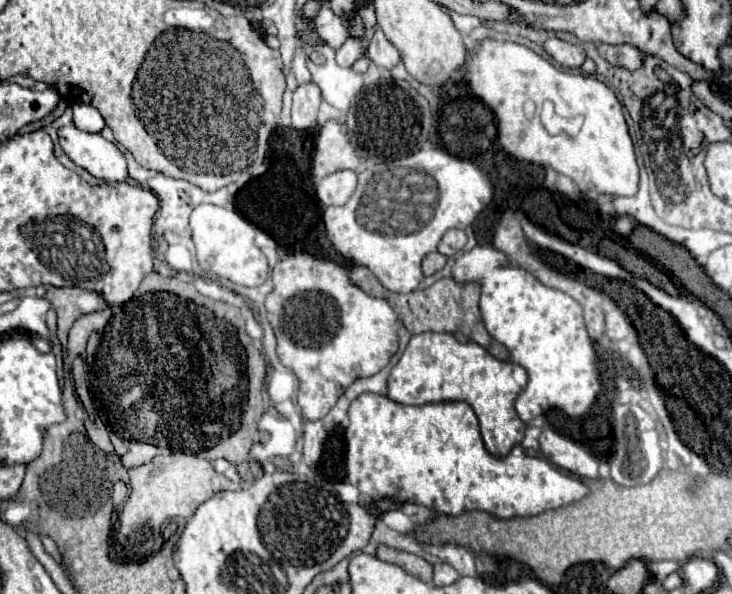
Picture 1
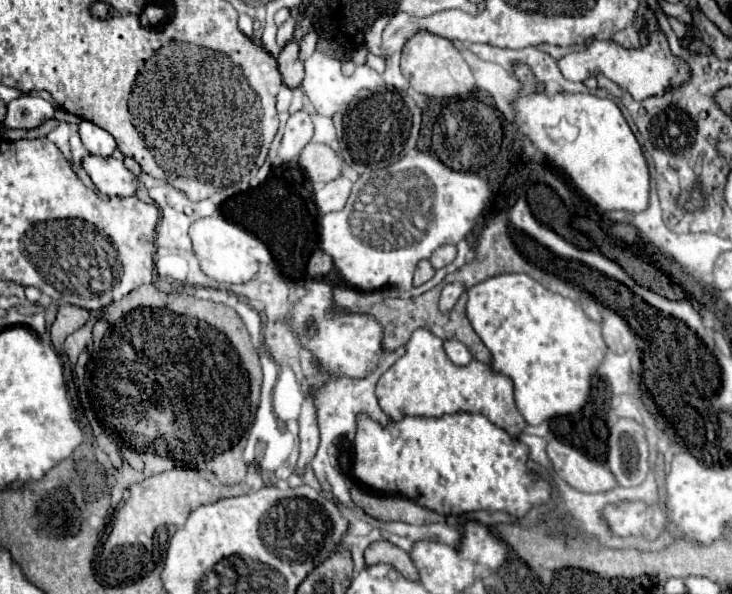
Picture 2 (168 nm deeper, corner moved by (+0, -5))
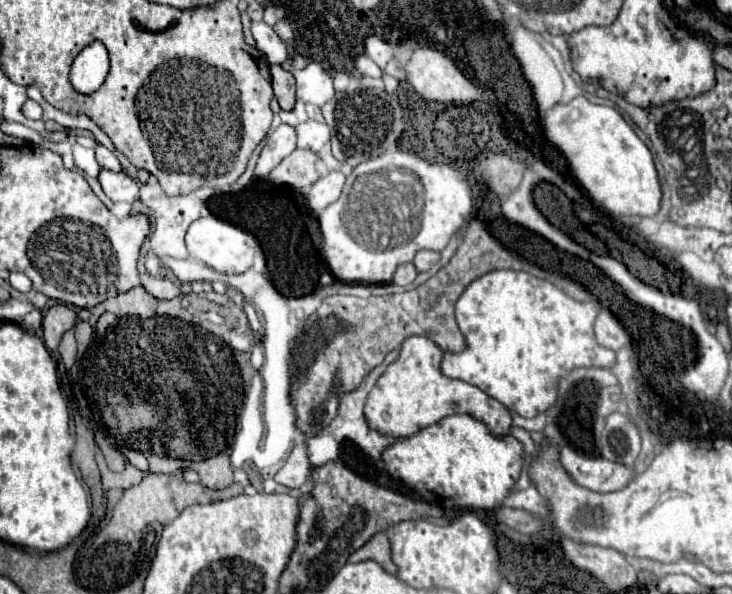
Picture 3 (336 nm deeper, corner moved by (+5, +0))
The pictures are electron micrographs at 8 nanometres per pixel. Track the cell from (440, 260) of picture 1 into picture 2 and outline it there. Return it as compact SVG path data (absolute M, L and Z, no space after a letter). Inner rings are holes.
M420 261L418 267L416 267L416 273L414 273L414 287L426 283L428 279L432 279L436 273L436 269L430 265L430 261Z

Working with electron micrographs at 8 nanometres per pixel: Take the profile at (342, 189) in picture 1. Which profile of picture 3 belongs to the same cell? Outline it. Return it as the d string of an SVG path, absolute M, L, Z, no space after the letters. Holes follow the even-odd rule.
M331 172L323 178L319 178L313 188L307 194L307 202L313 210L321 210L335 202L341 194L341 188L345 184L345 174L343 172Z

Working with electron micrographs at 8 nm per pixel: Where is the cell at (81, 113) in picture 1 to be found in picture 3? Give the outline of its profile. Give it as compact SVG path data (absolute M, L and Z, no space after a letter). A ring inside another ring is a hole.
M101 142L95 144L95 156L97 156L99 166L103 166L107 170L113 170L113 172L119 172L121 170L121 164L119 164L117 156L109 148L105 148Z

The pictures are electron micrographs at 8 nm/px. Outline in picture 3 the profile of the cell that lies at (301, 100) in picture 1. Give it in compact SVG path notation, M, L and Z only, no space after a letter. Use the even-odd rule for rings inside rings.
M281 124L269 138L267 138L267 144L259 156L259 162L257 162L257 170L255 170L255 176L259 178L267 178L267 174L283 160L287 158L293 150L295 150L295 144L297 144L297 132L293 126L289 124Z

